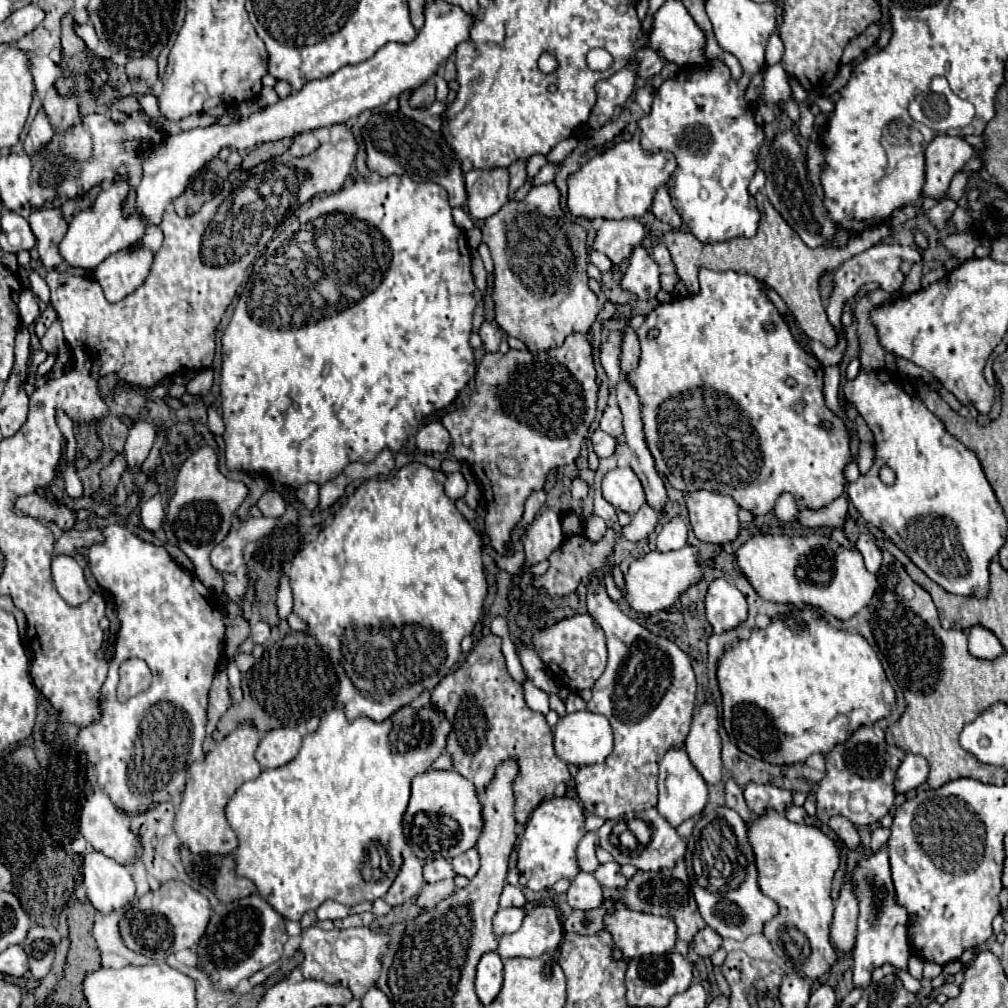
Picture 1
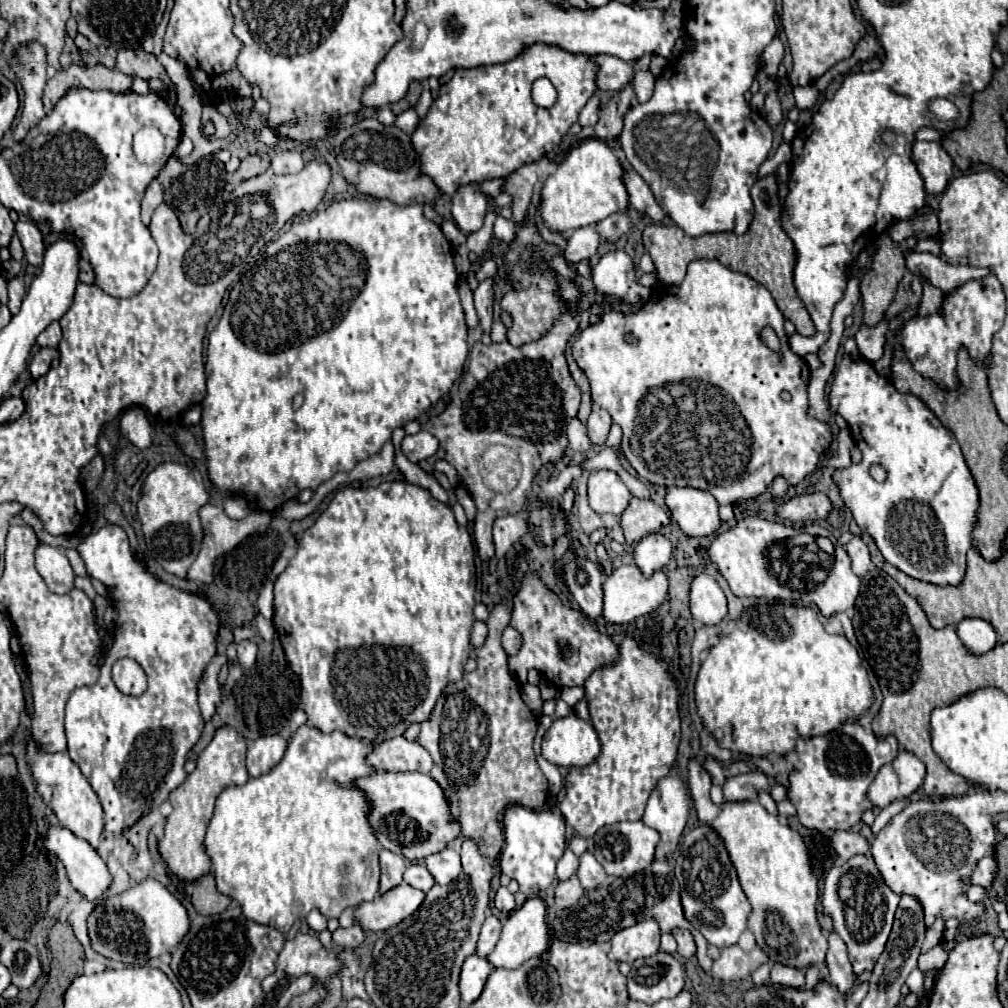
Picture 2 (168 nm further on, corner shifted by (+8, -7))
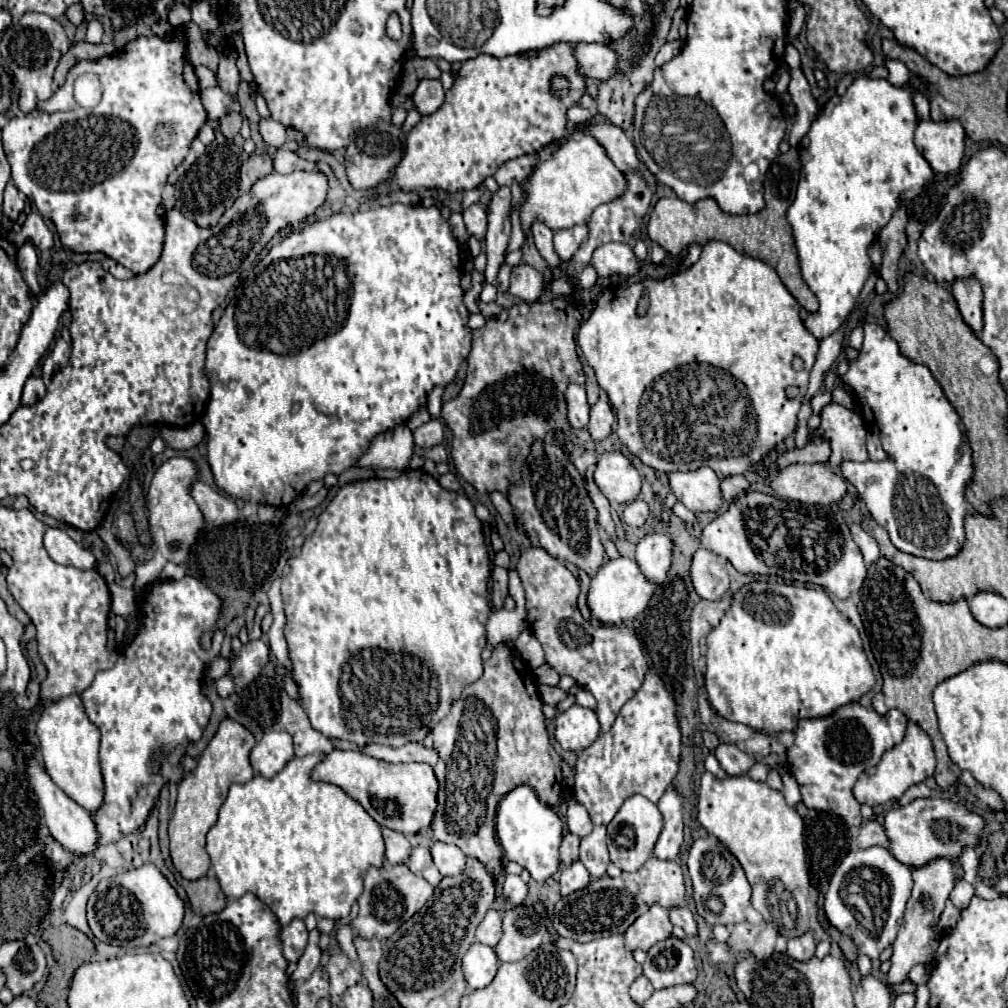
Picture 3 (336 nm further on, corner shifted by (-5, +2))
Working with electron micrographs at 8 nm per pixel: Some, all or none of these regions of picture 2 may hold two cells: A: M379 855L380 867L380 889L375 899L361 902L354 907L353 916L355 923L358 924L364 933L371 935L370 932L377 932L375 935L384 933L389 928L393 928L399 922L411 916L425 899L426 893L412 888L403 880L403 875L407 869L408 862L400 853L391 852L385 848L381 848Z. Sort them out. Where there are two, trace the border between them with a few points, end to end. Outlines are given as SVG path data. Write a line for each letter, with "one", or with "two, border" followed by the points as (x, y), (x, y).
A: two, border (404, 881), (391, 887), (379, 893)

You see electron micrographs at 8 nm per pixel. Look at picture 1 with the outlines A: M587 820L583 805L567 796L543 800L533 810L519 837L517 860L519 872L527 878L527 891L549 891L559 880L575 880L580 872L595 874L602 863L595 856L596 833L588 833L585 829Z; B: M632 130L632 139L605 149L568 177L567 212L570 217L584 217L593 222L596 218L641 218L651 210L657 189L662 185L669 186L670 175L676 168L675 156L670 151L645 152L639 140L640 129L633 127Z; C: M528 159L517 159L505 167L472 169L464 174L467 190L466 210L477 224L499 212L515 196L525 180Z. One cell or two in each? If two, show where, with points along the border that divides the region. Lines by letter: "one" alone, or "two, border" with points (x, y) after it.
A: two, border (587, 832), (578, 842), (575, 849), (578, 868), (581, 871)
B: one
C: two, border (508, 168), (509, 184), (508, 199)

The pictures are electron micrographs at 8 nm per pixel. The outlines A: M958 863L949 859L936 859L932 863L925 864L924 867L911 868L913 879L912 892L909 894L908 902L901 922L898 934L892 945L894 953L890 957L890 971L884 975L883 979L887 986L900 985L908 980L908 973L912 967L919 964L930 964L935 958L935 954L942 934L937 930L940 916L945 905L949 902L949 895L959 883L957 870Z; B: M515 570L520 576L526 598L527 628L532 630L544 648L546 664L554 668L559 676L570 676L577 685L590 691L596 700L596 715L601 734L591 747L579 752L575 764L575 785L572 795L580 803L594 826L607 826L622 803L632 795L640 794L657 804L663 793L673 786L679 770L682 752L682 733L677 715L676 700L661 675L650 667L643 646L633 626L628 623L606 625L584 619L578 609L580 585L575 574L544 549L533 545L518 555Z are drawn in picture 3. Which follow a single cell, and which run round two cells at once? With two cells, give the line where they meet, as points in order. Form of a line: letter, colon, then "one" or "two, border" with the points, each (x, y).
A: one
B: two, border (650, 667), (644, 673), (641, 684), (634, 694), (621, 703), (609, 728), (601, 733)

